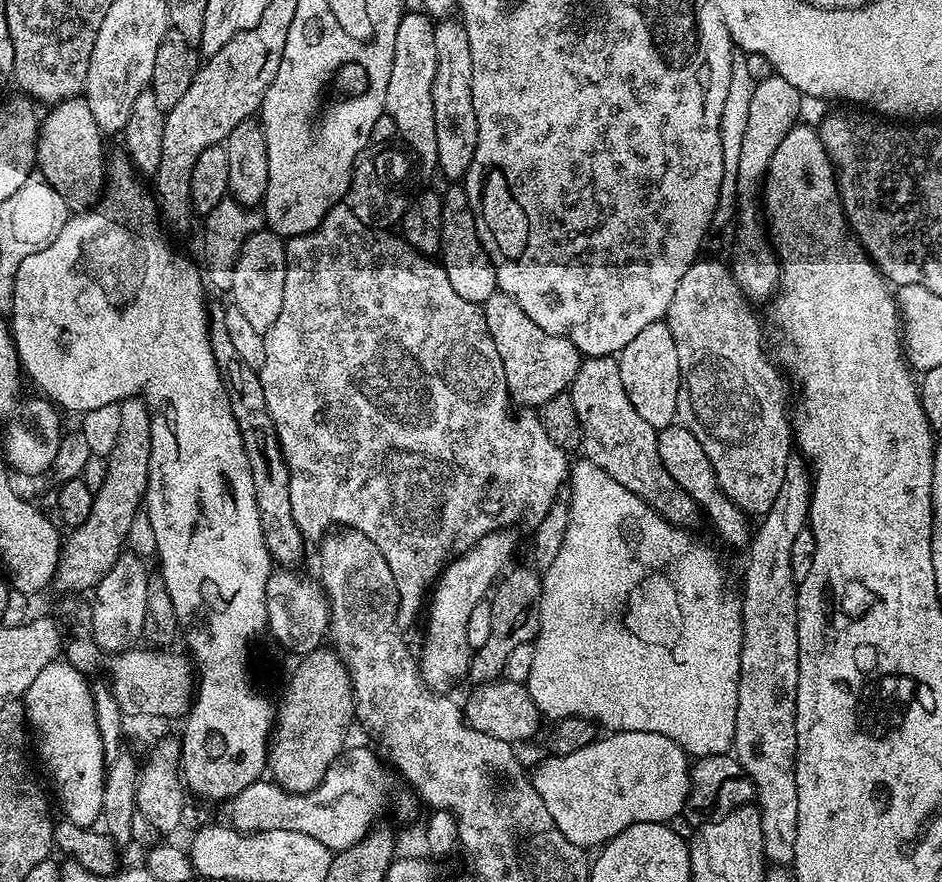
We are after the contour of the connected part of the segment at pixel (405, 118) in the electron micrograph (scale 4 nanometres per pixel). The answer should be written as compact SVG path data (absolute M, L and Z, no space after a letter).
M405 11L398 22L398 34L394 34L394 66L390 66L390 83L386 85L386 102L384 111L387 119L392 119L396 132L408 143L408 148L420 159L420 164L430 170L436 168L438 158L438 133L434 130L434 98L432 87L438 70L438 54L434 51L434 30L436 24L433 17L423 11Z

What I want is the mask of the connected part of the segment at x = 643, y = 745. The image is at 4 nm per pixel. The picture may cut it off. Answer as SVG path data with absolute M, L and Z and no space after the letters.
M630 730L604 735L590 746L582 746L582 750L574 750L574 754L549 755L548 760L542 761L530 772L534 790L538 790L538 798L542 798L554 826L558 826L558 830L562 830L564 837L574 842L574 846L585 850L607 844L632 824L672 822L680 811L685 811L692 781L688 753L682 746L678 746L678 742L666 738L666 734Z

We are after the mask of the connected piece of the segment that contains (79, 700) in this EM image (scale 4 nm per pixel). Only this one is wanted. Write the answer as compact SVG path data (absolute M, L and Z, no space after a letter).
M57 658L46 665L42 674L30 682L24 692L22 703L34 737L34 752L40 755L48 776L52 779L52 788L56 791L56 800L60 803L63 819L74 822L80 828L91 828L101 819L102 790L106 775L106 757L102 750L102 738L98 734L96 715L94 714L94 698L89 677L79 672L73 664Z

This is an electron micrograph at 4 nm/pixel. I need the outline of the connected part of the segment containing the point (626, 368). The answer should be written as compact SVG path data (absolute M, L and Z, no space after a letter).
M664 320L646 326L640 331L630 346L618 353L622 386L630 406L638 410L638 415L656 429L668 428L676 420L678 390L680 389L680 371L678 370L678 349L674 346L674 337L670 335L670 326Z

